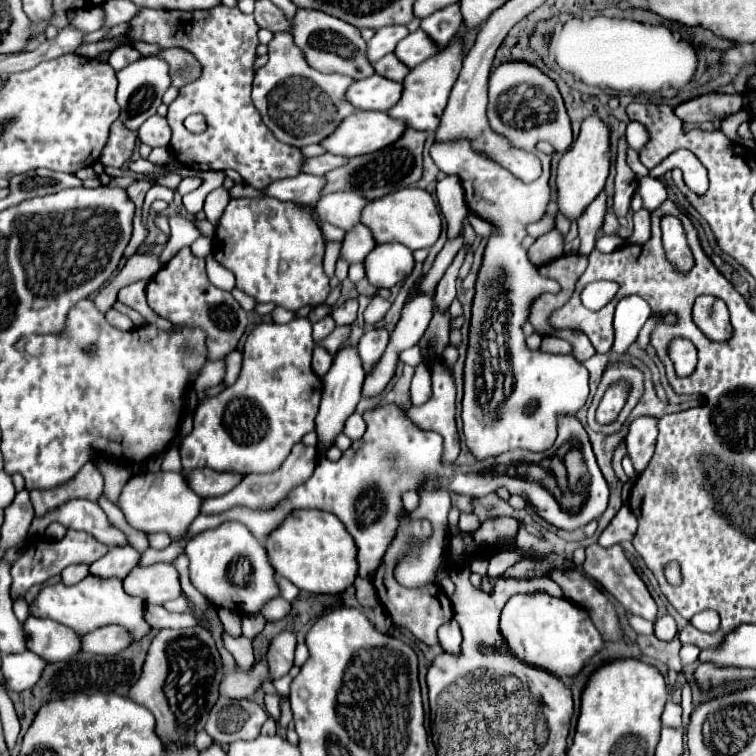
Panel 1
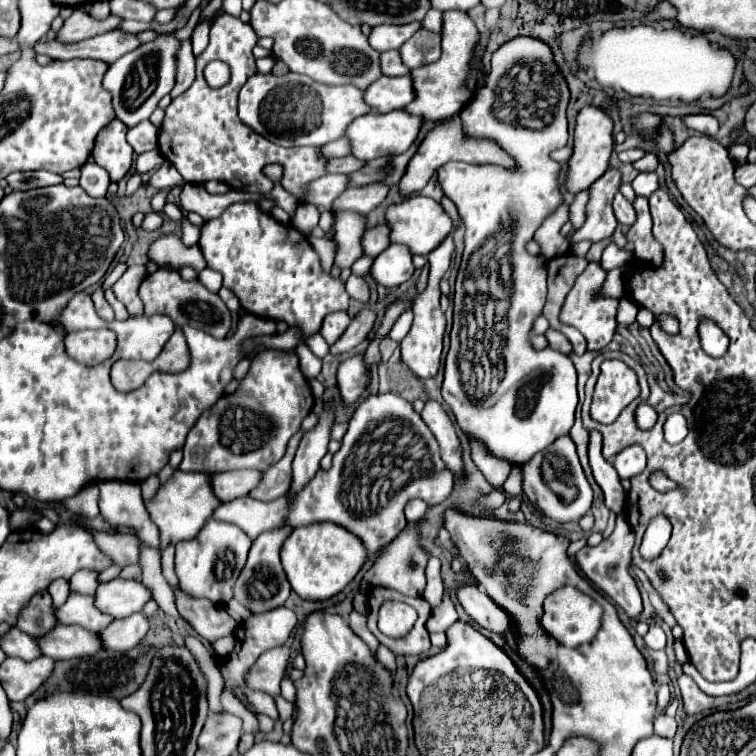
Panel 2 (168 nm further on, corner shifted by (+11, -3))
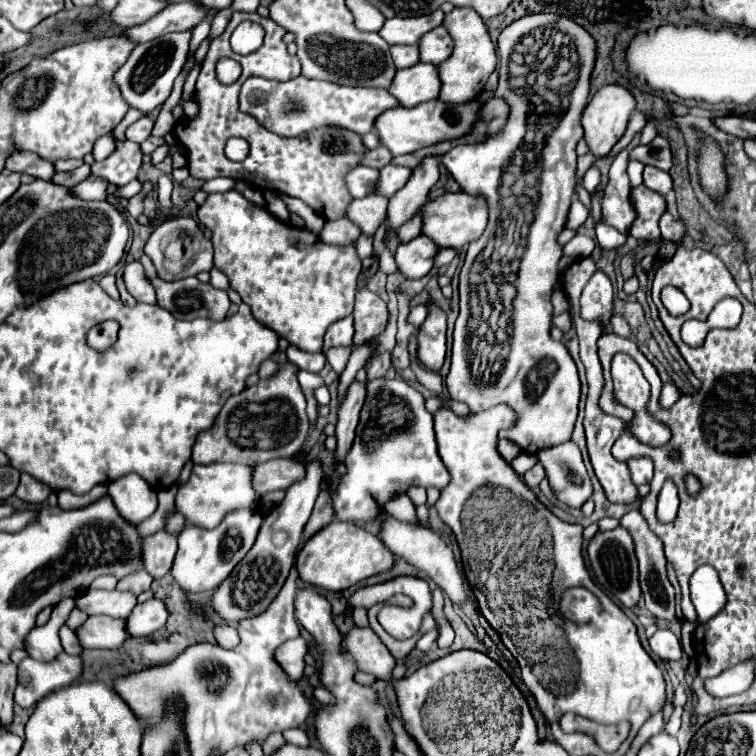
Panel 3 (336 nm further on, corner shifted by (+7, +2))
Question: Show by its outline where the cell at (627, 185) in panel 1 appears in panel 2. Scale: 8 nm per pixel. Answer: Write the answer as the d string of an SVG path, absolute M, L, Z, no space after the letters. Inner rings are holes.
M616 194L614 196L614 214L616 214L616 220L620 224L626 224L626 226L632 226L634 220L636 220L636 214L634 214L634 208L630 202L626 202L626 198L622 194Z

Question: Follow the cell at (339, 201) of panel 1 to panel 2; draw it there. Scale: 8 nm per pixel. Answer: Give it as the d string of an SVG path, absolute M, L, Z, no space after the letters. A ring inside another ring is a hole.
M372 184L372 186L362 186L362 188L348 188L340 198L336 198L336 204L332 204L332 214L338 212L356 212L356 214L368 214L374 210L378 204L384 202L388 194L388 186L384 184Z

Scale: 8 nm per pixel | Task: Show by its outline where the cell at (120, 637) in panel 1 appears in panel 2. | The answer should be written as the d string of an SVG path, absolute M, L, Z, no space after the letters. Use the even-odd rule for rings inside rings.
M142 612L128 618L114 620L108 628L98 632L102 648L106 650L130 650L136 646L148 632L148 620Z

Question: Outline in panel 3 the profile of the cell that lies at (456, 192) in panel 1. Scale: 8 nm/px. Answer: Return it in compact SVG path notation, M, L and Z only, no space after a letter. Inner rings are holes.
M428 305L430 315L418 333L418 359L430 371L440 371L446 355L446 313Z

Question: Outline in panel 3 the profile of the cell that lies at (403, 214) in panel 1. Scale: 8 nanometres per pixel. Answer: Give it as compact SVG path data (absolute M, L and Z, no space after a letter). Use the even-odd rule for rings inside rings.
M444 193L442 197L428 201L422 209L424 215L424 227L422 233L428 235L438 247L452 247L462 249L464 245L476 241L488 223L488 205L484 197L472 197L468 193Z

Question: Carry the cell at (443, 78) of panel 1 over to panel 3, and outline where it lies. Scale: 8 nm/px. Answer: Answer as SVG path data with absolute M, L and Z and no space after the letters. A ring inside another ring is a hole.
M470 7L452 9L444 19L444 27L448 29L448 33L454 39L454 53L450 59L446 59L442 65L438 65L438 73L440 73L440 81L442 81L440 101L444 101L444 103L472 101L474 97L480 95L486 79L498 65L494 43L490 41L490 35L486 31L482 17Z

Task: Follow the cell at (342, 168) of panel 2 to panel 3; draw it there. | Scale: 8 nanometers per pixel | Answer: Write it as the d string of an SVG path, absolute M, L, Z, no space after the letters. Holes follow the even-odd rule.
M380 145L378 149L372 149L372 151L366 153L366 157L362 159L362 165L382 169L382 167L388 165L390 161L392 161L392 153L390 153L388 149L384 149L384 145Z

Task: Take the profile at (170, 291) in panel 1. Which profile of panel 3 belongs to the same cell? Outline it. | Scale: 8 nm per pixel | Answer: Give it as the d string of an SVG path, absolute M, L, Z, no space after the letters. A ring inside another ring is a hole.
M142 255L138 259L144 269L146 269L146 277L150 279L150 283L154 285L156 289L156 295L158 295L158 305L168 309L176 319L196 319L196 317L206 317L206 319L214 319L214 321L222 321L228 313L228 307L230 307L230 299L226 295L226 291L218 291L214 289L212 285L208 283L200 283L196 277L186 277L186 279L180 279L180 281L162 281L158 275L156 275L156 269L152 265L152 261Z

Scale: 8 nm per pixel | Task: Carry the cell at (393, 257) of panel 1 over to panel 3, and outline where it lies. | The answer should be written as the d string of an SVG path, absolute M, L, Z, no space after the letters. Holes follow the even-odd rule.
M420 235L412 239L410 243L400 243L396 249L396 263L402 275L408 279L422 279L428 275L434 267L434 257L438 253L438 247L430 237Z

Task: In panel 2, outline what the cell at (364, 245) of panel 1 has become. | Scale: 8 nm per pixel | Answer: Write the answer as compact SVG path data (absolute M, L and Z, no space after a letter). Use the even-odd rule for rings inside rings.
M382 224L382 226L374 226L374 228L368 228L360 240L362 244L362 250L364 250L364 256L376 256L380 254L390 242L388 242L388 226Z

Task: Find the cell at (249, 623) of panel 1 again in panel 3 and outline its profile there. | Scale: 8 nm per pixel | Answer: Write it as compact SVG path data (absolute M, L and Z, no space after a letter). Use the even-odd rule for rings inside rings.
M288 729L288 731L284 731L284 737L286 737L288 743L298 745L298 747L308 747L310 745L310 739L308 739L304 729Z

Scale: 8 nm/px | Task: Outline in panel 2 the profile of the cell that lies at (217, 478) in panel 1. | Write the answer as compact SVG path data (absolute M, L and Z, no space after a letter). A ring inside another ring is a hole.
M230 470L230 472L220 472L212 474L212 490L216 498L222 498L222 502L246 496L260 480L258 470Z

